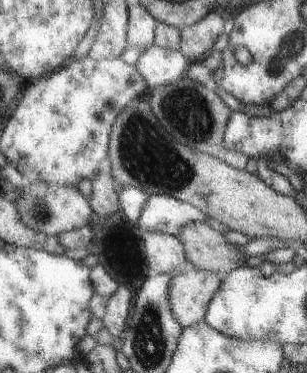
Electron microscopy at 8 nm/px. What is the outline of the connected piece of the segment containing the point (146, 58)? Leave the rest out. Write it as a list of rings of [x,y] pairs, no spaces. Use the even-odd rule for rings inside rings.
[[[152,44],[137,58],[134,68],[144,79],[147,91],[170,84],[185,76],[190,62],[180,51],[174,52]]]

